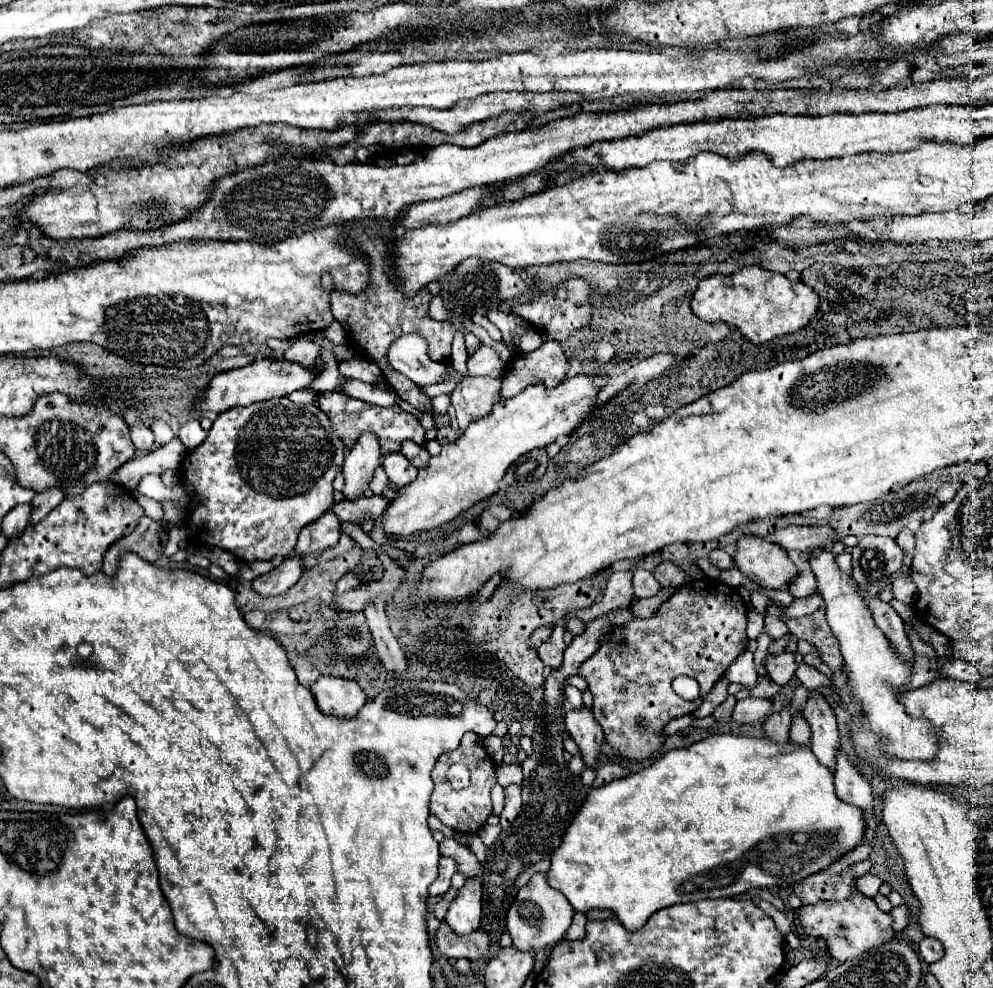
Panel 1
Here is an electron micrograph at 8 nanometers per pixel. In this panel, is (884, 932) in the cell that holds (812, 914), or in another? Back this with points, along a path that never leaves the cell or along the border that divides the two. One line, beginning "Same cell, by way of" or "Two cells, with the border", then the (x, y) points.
Same cell, by way of (827, 914)

